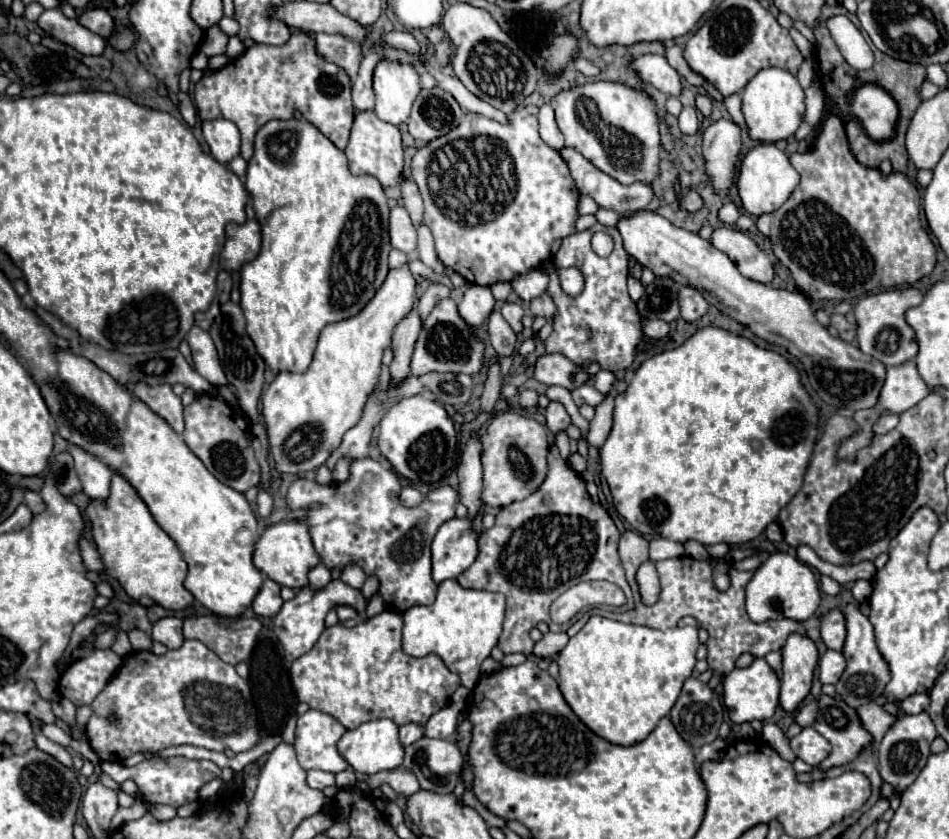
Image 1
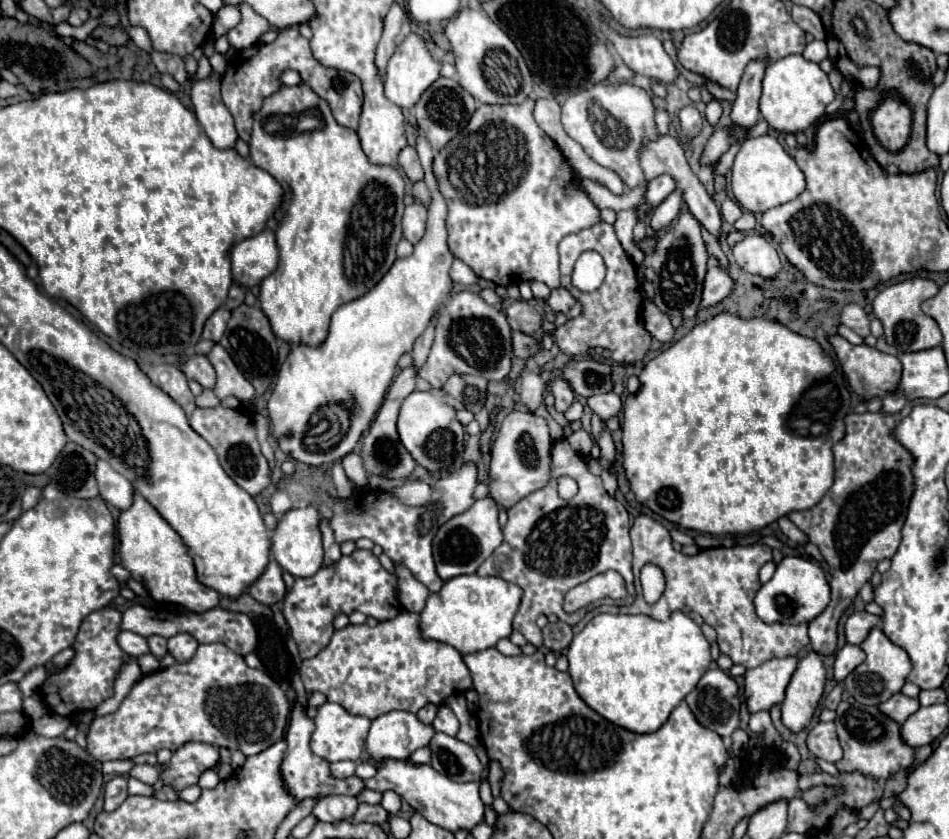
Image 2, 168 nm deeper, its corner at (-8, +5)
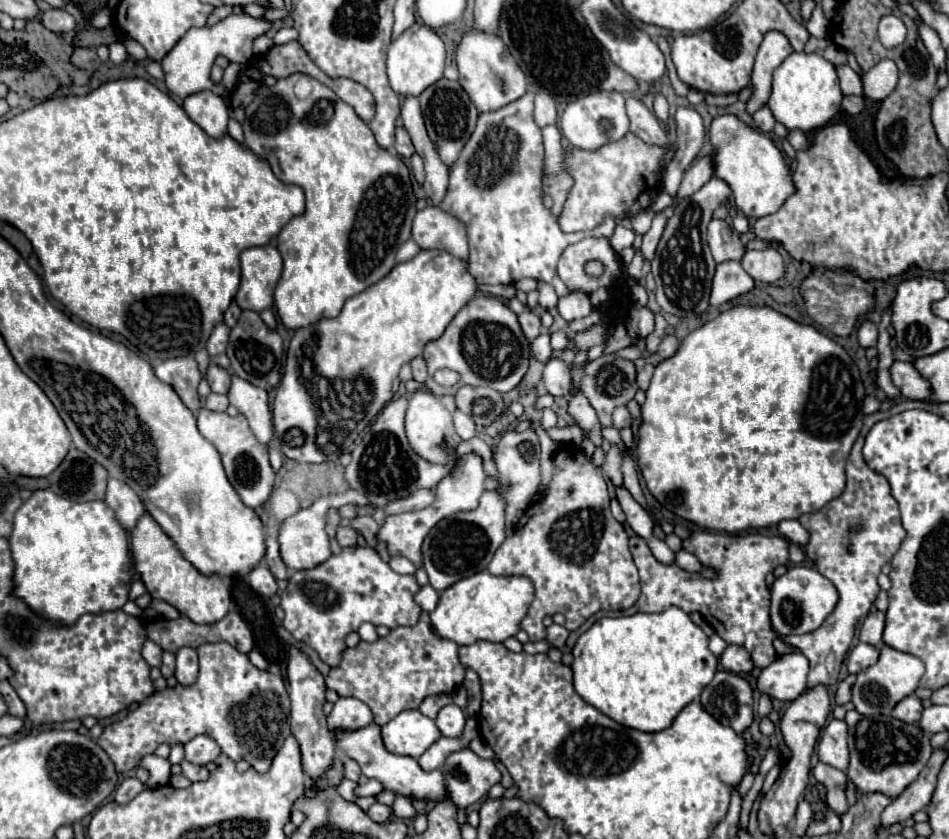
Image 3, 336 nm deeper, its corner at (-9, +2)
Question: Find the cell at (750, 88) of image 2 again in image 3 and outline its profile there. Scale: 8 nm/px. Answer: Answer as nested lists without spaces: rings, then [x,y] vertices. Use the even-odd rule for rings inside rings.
[[[768,31],[756,61],[754,61],[754,69],[752,69],[752,95],[746,101],[746,111],[748,113],[756,113],[760,107],[766,105],[768,97],[770,97],[770,85],[772,85],[772,71],[790,55],[790,45],[788,39],[778,33],[778,31]]]

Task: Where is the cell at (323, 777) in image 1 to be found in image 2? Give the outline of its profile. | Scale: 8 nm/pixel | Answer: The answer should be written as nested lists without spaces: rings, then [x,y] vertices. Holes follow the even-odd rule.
[[[341,760],[341,762],[333,762],[331,764],[331,774],[335,778],[347,778],[347,776],[353,776],[355,774],[355,762],[351,760]]]

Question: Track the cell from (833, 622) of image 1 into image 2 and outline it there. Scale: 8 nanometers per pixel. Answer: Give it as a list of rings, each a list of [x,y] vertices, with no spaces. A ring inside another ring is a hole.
[[[855,612],[849,616],[845,624],[845,636],[849,644],[861,644],[869,632],[881,624],[879,616],[873,616],[869,612]]]

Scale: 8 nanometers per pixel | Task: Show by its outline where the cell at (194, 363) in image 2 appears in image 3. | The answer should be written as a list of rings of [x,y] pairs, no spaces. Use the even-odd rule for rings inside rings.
[[[214,363],[208,365],[208,371],[206,371],[206,379],[210,383],[210,389],[214,393],[226,393],[228,387],[230,387],[230,373]]]

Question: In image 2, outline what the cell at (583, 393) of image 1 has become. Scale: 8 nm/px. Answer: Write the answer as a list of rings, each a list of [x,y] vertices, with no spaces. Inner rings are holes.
[[[615,392],[591,396],[587,402],[589,402],[591,410],[603,418],[603,422],[607,422],[611,416],[617,416],[621,412],[621,408],[623,408],[623,402]]]

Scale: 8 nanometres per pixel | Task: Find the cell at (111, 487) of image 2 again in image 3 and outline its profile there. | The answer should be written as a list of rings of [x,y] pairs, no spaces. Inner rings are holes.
[[[108,479],[108,489],[106,489],[106,499],[104,499],[116,513],[116,519],[124,529],[134,529],[136,521],[144,513],[144,505],[140,497],[124,483],[118,479]]]

